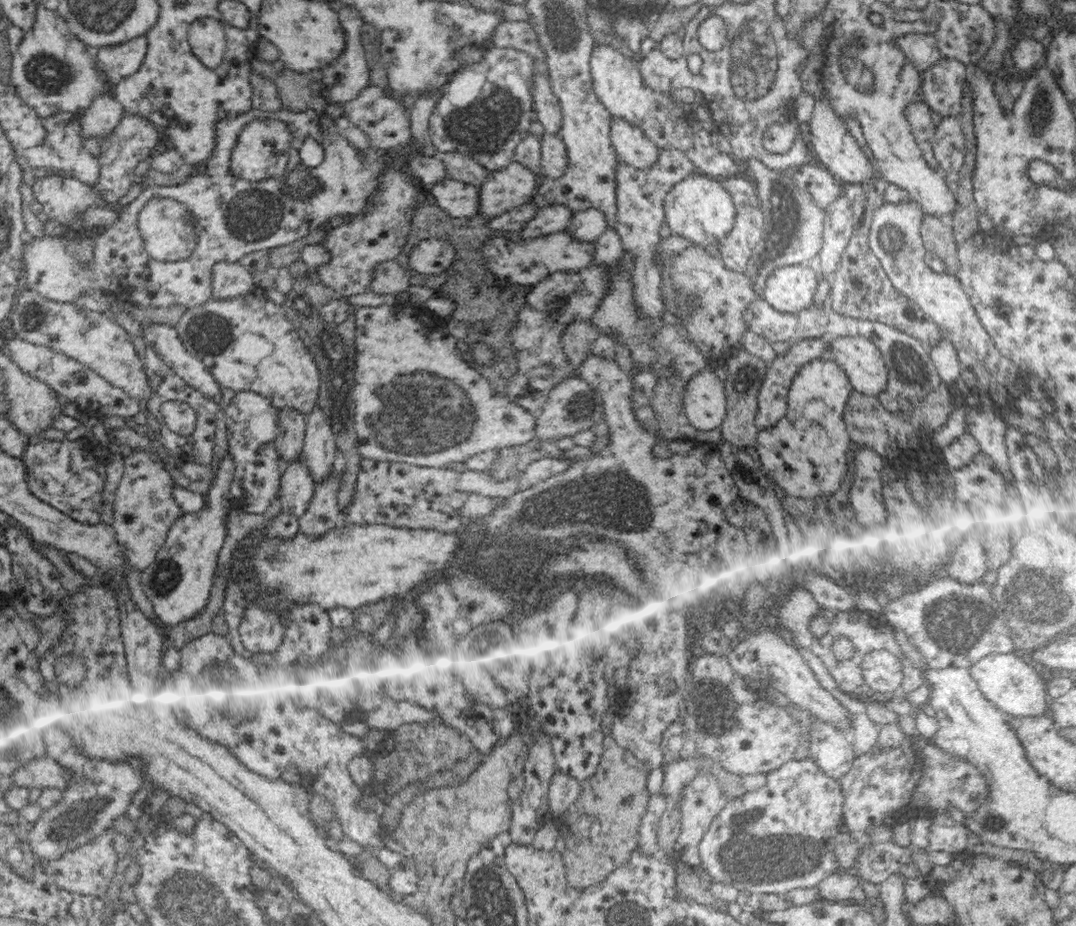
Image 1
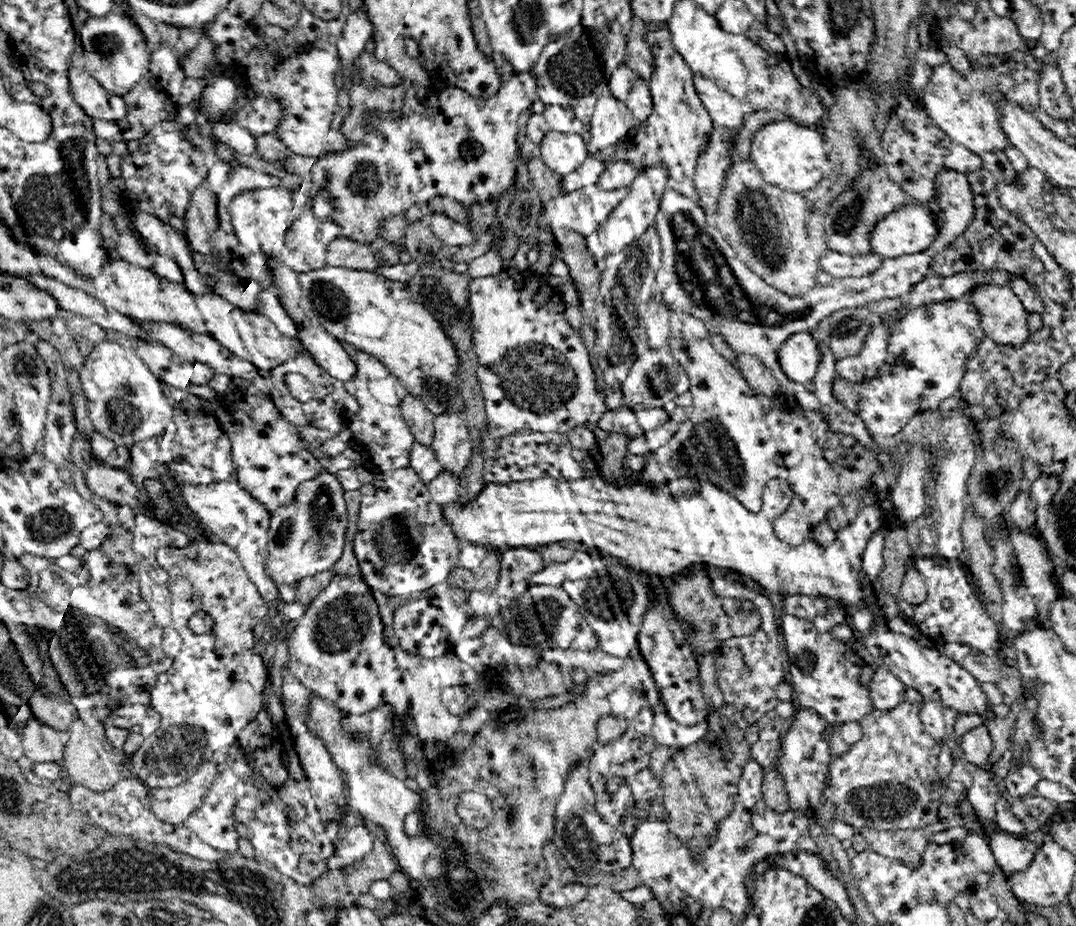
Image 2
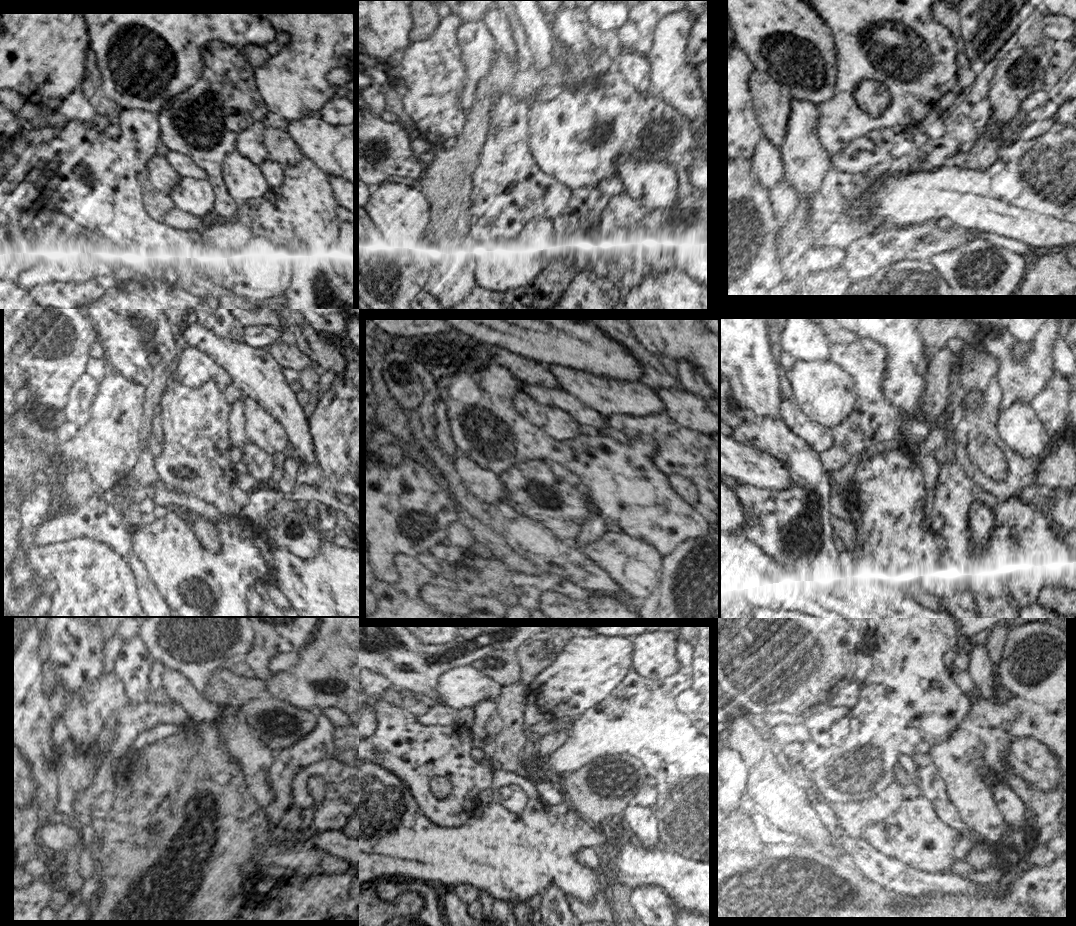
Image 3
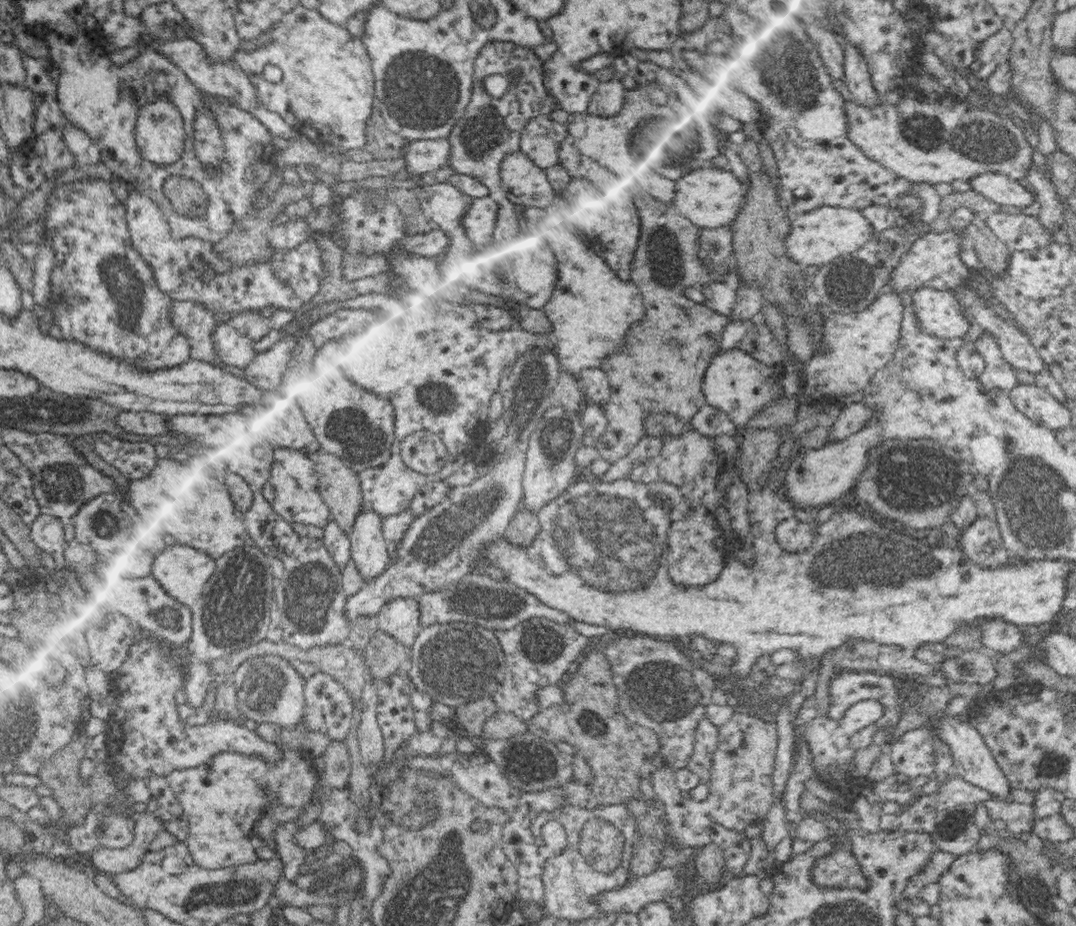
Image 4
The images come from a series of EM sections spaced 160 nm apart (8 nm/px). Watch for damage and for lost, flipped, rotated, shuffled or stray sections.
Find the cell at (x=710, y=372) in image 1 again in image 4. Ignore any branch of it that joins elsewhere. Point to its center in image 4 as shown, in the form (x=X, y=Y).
(x=733, y=381)

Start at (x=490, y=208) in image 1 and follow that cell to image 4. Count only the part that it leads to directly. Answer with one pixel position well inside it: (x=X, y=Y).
(x=526, y=183)

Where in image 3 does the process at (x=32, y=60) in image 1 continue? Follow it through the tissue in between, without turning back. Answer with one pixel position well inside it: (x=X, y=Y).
(x=824, y=392)

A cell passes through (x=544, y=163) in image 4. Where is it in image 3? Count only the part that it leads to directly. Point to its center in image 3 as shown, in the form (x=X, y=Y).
(x=250, y=144)

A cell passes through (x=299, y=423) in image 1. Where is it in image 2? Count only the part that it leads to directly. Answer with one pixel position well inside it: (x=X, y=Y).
(x=421, y=421)

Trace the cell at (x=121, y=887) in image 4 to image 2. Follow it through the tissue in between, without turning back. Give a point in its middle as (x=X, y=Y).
(x=213, y=823)

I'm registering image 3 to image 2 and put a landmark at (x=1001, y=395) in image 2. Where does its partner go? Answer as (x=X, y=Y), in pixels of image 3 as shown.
(x=626, y=712)

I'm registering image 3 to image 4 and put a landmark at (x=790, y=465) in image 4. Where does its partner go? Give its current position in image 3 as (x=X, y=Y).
(x=516, y=750)

